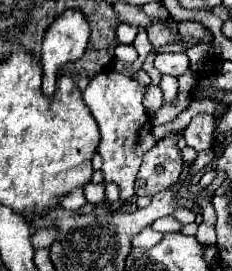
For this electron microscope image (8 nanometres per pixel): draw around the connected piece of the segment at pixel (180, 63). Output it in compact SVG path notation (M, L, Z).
M158 52L154 60L154 68L160 74L170 74L178 78L190 68L190 62L186 52Z

